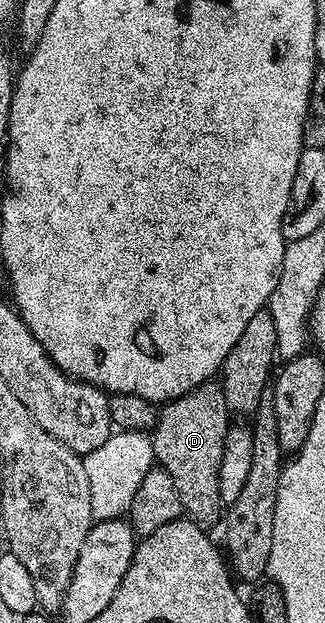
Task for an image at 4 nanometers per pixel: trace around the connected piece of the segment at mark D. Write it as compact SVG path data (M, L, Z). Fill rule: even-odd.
M216 379L205 381L187 394L170 400L160 409L151 439L156 463L171 474L184 515L202 526L222 519L223 505L219 494L219 462L231 427L229 403Z

